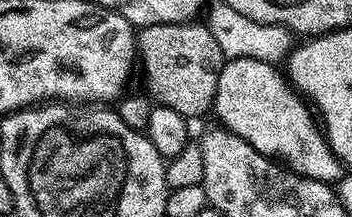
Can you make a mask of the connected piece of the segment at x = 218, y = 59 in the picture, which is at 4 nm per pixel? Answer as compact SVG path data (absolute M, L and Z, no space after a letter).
M182 21L145 25L138 30L135 47L141 69L143 65L143 81L147 84L145 92L155 105L173 107L173 111L188 119L212 112L217 95L217 79L223 70L225 58L206 24Z

